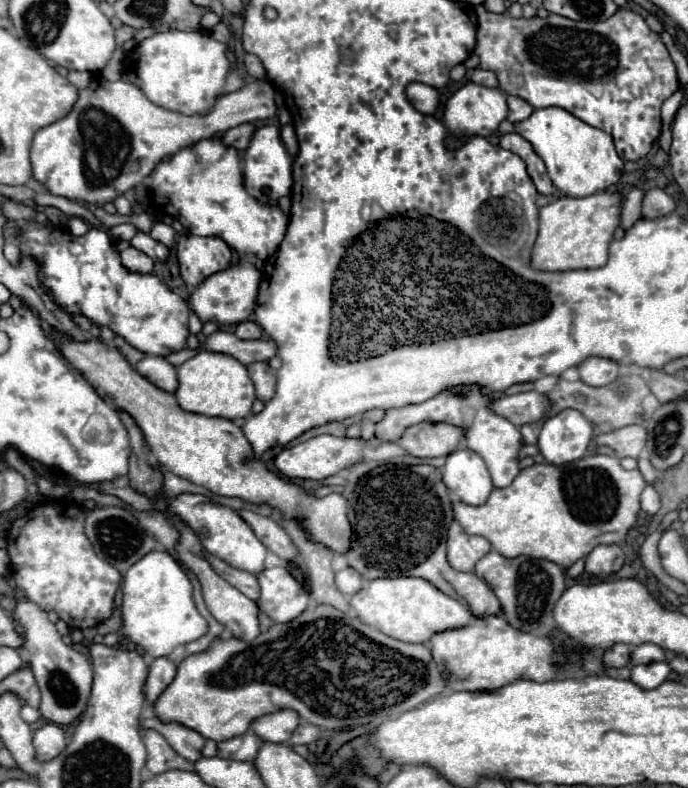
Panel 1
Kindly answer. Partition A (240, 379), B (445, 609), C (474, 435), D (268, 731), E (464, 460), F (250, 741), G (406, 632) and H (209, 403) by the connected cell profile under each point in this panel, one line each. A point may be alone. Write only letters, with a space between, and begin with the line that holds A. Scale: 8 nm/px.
A H
B G
C
D
E
F

